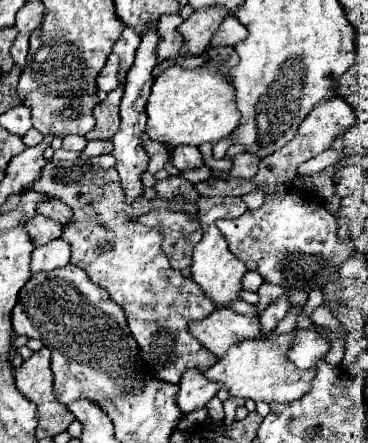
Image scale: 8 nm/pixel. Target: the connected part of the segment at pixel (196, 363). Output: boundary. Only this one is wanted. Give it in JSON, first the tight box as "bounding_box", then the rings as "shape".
{"bounding_box":[25,155,217,383],"shape":[[[113,155],[77,161],[47,161],[47,165],[41,169],[41,177],[35,183],[31,183],[25,191],[37,191],[49,197],[57,197],[71,207],[73,223],[69,223],[69,227],[63,227],[61,235],[71,245],[71,263],[81,267],[93,283],[101,285],[111,295],[111,299],[123,307],[129,331],[141,349],[141,359],[151,367],[155,379],[161,379],[165,383],[179,383],[181,375],[187,369],[207,371],[209,367],[213,367],[213,363],[217,363],[217,357],[213,357],[189,331],[189,321],[205,319],[215,311],[213,303],[209,303],[209,299],[201,293],[193,279],[183,277],[177,269],[171,267],[167,255],[161,249],[161,231],[157,227],[147,227],[139,223],[139,217],[151,211],[181,211],[187,203],[185,197],[177,197],[171,201],[157,197],[149,201],[141,195],[137,197],[137,201],[129,203],[125,199],[125,191],[117,175]]]}

